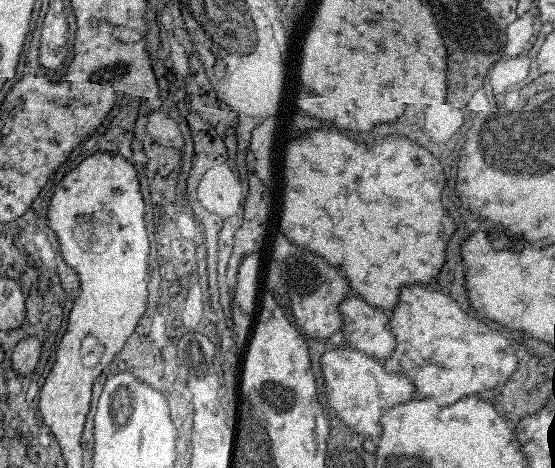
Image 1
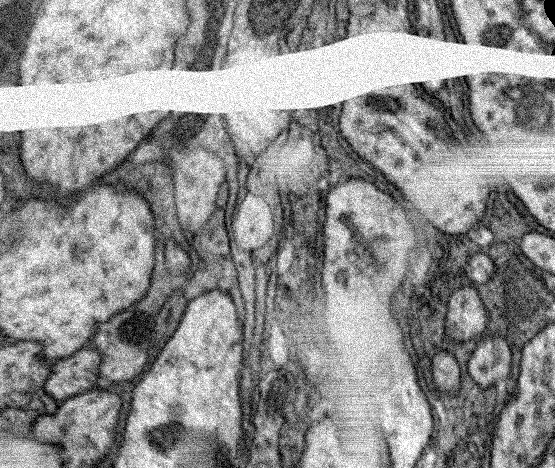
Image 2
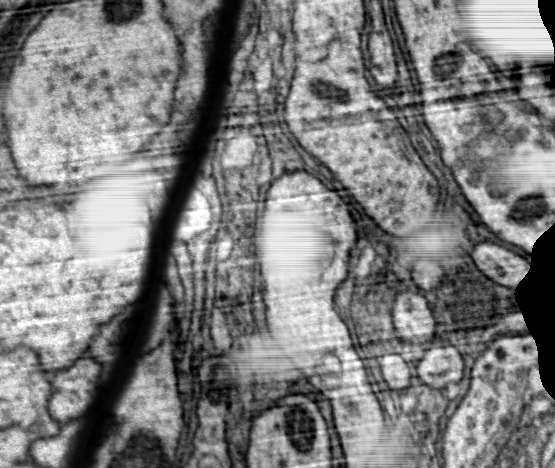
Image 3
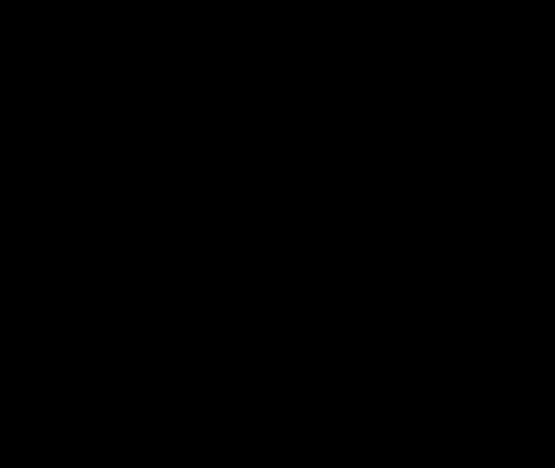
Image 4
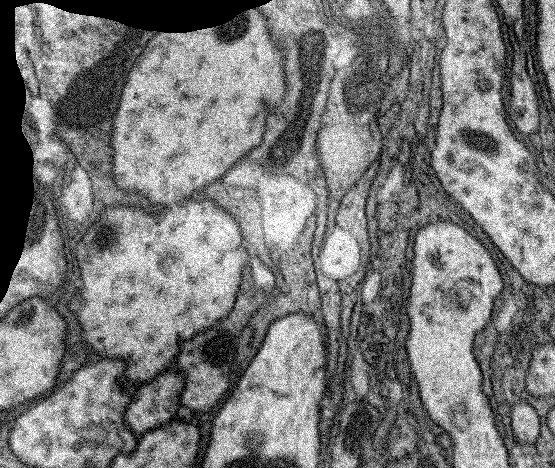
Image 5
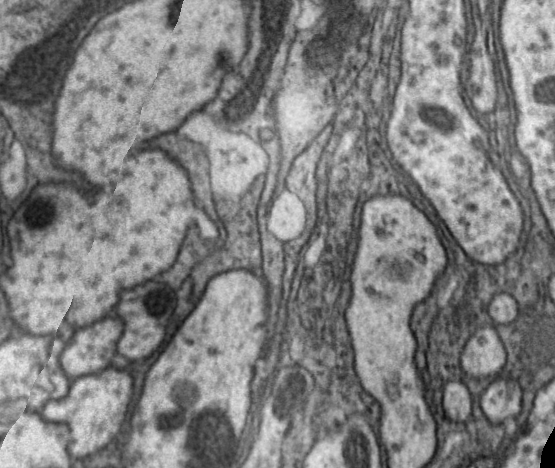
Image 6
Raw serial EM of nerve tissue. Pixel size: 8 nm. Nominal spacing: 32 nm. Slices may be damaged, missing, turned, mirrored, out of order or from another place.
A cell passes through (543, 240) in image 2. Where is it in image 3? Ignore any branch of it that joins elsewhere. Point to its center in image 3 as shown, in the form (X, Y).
(506, 268)

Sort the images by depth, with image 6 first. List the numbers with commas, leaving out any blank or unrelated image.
6, 5, 2, 1, 3

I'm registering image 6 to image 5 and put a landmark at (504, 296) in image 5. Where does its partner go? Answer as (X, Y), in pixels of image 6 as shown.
(446, 271)

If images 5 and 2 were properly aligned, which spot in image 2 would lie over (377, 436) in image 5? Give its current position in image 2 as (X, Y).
(298, 402)

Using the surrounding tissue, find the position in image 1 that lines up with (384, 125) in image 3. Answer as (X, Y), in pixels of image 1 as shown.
(16, 107)

